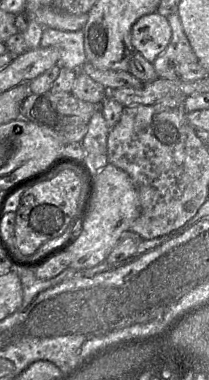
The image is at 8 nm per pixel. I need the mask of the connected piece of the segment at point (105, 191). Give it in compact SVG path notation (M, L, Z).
M110 162L95 175L96 190L90 213L77 241L69 248L70 267L76 270L92 268L104 262L121 237L130 230L140 215L140 199L129 175Z

